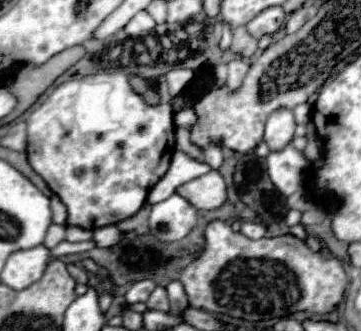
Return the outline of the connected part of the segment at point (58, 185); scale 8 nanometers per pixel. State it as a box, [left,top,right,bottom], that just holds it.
[29,75,175,231]

